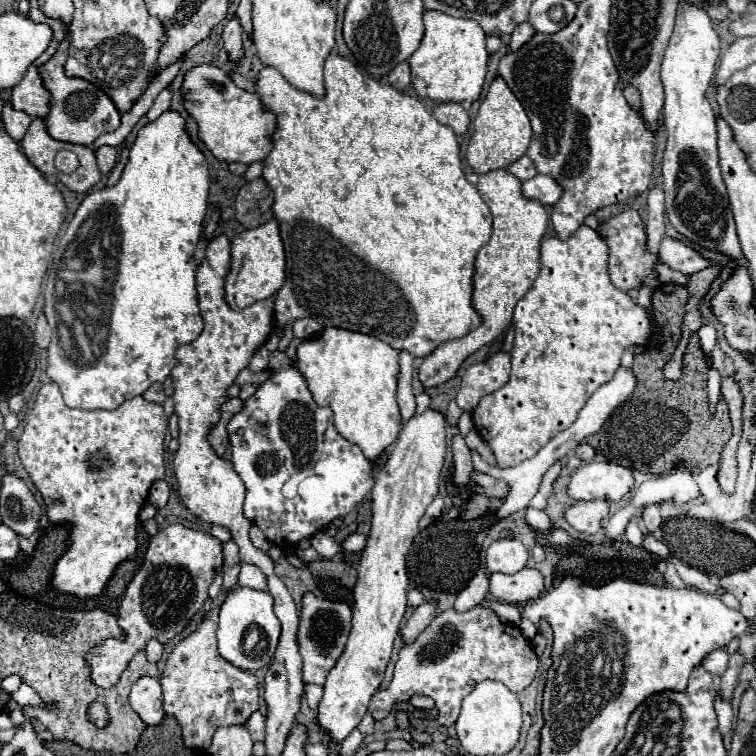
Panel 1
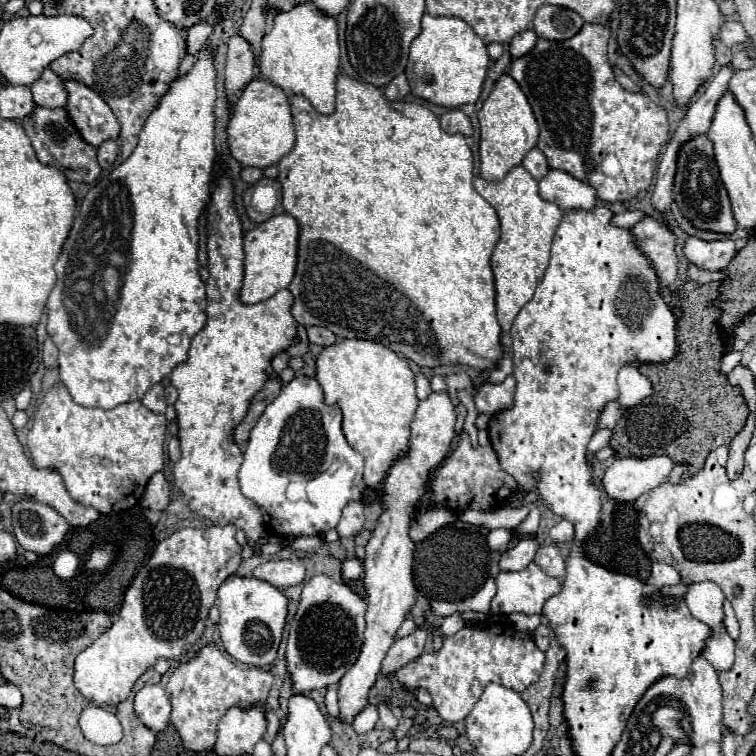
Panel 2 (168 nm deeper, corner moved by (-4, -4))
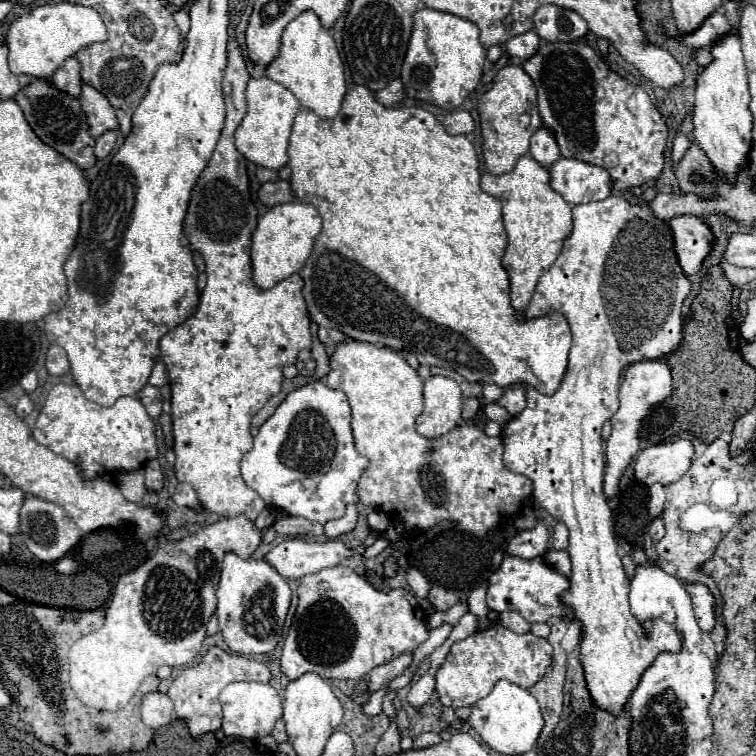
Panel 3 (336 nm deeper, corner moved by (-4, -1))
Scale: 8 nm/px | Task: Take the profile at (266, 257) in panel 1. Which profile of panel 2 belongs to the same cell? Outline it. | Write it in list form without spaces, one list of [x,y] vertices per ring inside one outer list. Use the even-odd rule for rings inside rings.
[[[286,212],[276,214],[266,222],[258,224],[256,228],[252,228],[250,232],[246,232],[244,236],[246,272],[244,272],[244,286],[240,290],[240,300],[244,304],[256,304],[268,300],[278,290],[290,286],[296,270],[296,258],[298,258],[298,232],[300,226],[296,218]]]

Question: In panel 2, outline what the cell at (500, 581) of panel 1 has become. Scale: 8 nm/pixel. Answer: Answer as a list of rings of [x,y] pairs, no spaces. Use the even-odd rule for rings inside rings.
[[[534,562],[520,572],[500,572],[496,576],[498,592],[492,598],[494,614],[542,614],[548,598],[560,592],[560,582],[544,574]]]

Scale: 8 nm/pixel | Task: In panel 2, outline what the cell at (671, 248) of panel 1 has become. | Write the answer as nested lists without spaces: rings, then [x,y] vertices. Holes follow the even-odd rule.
[[[688,238],[684,254],[692,264],[700,268],[724,270],[736,256],[736,242],[732,238],[724,238],[724,240]]]

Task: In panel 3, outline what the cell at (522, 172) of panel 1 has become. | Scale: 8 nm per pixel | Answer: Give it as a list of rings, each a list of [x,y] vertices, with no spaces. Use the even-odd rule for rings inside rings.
[[[540,127],[534,135],[532,135],[532,141],[530,141],[530,155],[536,163],[544,165],[546,169],[560,157],[560,151],[558,151],[558,145],[554,141],[554,135],[552,131]]]

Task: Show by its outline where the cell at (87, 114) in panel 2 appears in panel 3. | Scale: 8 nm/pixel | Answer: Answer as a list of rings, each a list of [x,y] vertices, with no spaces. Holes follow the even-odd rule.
[[[82,83],[82,93],[80,93],[78,101],[80,101],[80,105],[88,117],[90,133],[94,139],[106,131],[118,129],[116,113],[112,109],[112,105],[108,103],[108,99],[100,91],[90,87],[88,83]]]

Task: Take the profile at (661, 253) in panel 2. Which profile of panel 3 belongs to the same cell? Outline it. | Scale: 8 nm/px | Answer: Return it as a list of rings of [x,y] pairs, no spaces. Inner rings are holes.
[[[694,215],[672,217],[668,225],[672,229],[674,249],[680,261],[680,269],[684,269],[686,275],[694,275],[700,269],[704,257],[712,249],[714,241],[712,231],[704,221],[700,221]]]

